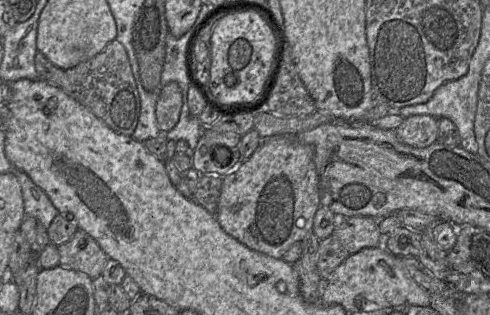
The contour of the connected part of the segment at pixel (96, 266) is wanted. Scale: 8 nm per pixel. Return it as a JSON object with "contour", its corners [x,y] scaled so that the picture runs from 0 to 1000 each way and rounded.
{"contour":[[[159,727],[135,771],[118,781],[120,838],[192,886],[208,873],[220,813],[178,737]]]}

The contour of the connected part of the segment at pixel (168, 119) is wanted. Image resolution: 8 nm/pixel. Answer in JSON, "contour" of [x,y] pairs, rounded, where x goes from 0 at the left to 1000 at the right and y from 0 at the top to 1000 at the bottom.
{"contour":[[[357,257],[335,270],[318,327],[318,381],[329,416],[349,413],[365,381],[371,289]]]}

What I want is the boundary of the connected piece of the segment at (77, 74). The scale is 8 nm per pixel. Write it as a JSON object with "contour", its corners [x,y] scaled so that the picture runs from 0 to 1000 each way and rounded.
{"contour":[[[233,124],[188,184],[141,219],[112,210],[82,162],[71,178],[78,251],[129,286],[235,419],[267,432],[286,368],[286,305],[255,149]]]}

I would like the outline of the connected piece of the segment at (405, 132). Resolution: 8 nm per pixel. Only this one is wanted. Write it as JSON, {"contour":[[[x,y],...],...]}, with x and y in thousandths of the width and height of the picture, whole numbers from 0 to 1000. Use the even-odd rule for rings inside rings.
{"contour":[[[873,362],[841,365],[822,378],[804,416],[820,454],[865,470],[892,448],[894,375]]]}

